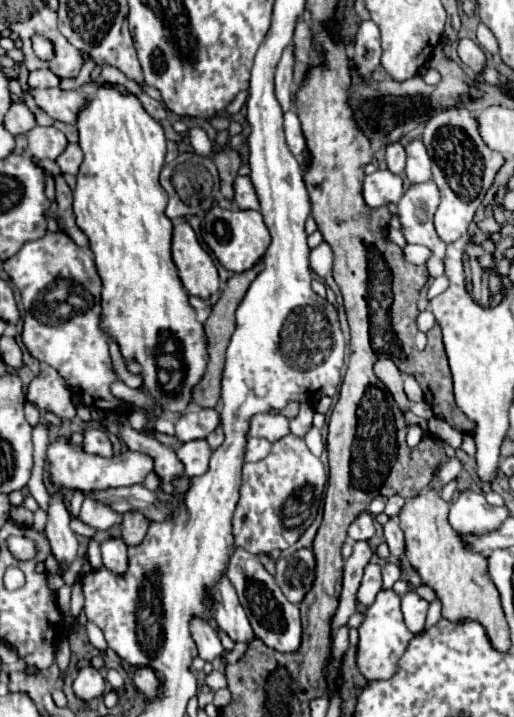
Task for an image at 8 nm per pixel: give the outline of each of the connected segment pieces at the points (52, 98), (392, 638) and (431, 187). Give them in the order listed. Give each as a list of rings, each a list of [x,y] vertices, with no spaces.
[[[34,89],[32,97],[38,107],[42,107],[52,119],[74,125],[78,113],[86,107],[88,99],[80,91],[64,91],[64,89]]]
[[[382,589],[376,595],[374,605],[370,605],[366,609],[366,619],[358,631],[360,631],[360,643],[358,643],[358,669],[360,669],[360,673],[368,681],[392,677],[400,655],[404,653],[408,641],[414,637],[414,633],[410,633],[408,627],[404,625],[402,611],[400,611],[400,595],[396,595],[392,589]]]
[[[432,179],[426,183],[412,183],[410,189],[398,201],[398,213],[406,241],[426,245],[434,253],[426,263],[430,277],[438,277],[444,273],[444,257],[446,257],[446,243],[438,237],[432,223],[438,203],[440,195]]]

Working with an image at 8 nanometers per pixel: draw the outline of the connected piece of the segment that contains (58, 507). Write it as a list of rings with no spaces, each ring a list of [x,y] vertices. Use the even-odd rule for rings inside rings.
[[[62,491],[50,493],[50,503],[48,503],[48,523],[46,523],[46,537],[52,547],[52,555],[60,561],[70,565],[78,555],[78,541],[76,533],[70,529],[70,511],[66,505],[66,497]]]

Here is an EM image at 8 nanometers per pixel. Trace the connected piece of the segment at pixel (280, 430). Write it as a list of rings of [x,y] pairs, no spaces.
[[[262,413],[262,415],[254,415],[252,423],[250,423],[250,431],[248,437],[262,437],[270,443],[282,439],[284,435],[288,435],[288,419],[280,413]]]

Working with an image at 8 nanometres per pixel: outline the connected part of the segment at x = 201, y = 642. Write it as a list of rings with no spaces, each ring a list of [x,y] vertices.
[[[192,617],[190,619],[190,633],[192,633],[192,639],[198,647],[198,655],[204,661],[214,661],[214,657],[224,653],[224,647],[208,621],[204,621],[200,617]]]

